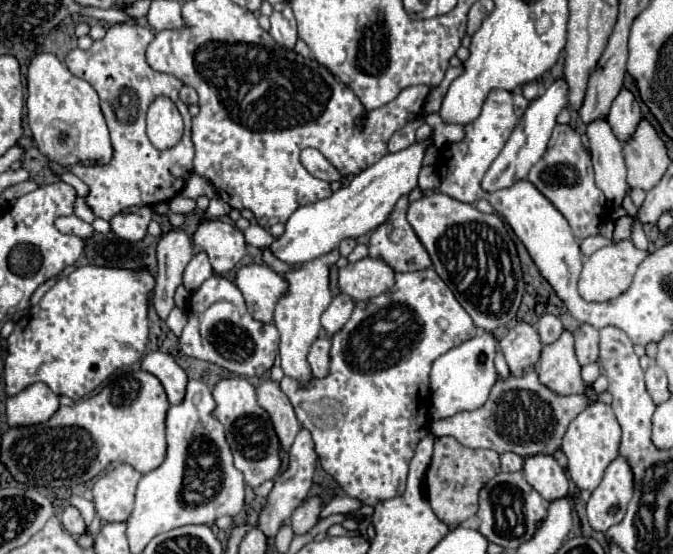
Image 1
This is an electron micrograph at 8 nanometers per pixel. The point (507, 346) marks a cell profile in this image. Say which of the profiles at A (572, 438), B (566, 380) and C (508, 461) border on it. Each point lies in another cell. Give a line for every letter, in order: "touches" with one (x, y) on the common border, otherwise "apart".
A: apart
B: touches (540, 355)
C: apart

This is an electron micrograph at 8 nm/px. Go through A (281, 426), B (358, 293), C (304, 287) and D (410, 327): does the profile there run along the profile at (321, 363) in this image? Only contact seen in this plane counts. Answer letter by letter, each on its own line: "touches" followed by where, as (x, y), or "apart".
A: apart
B: apart
C: touches (307, 354)
D: touches (329, 361)

